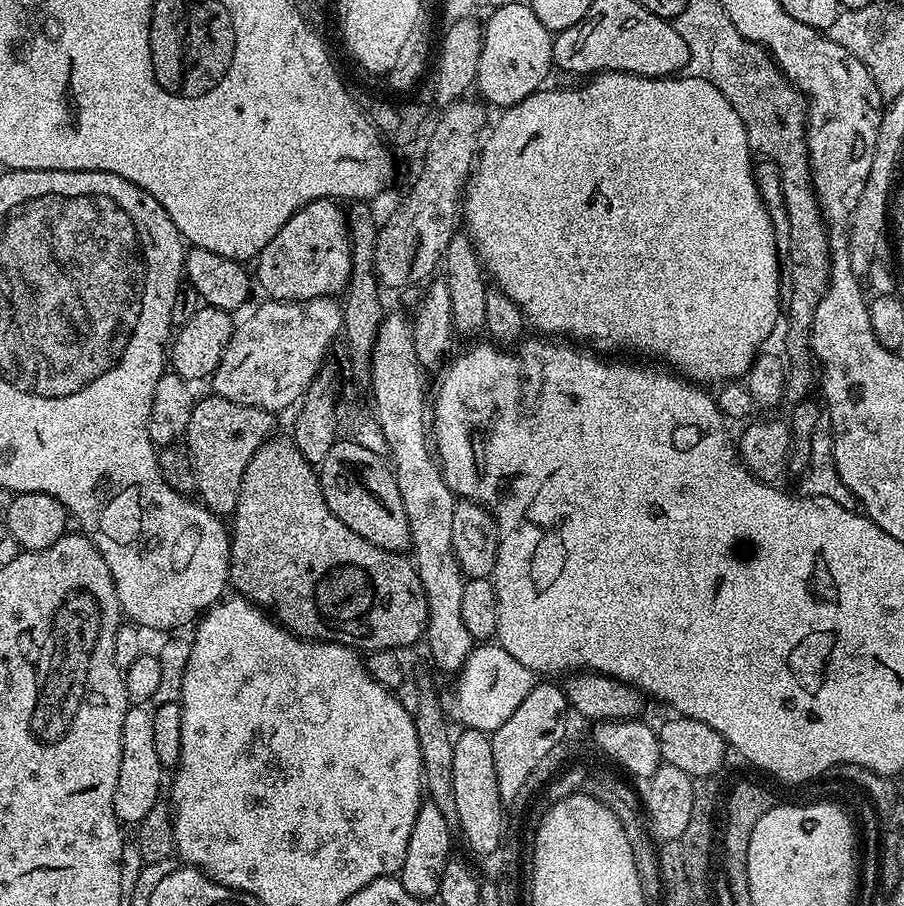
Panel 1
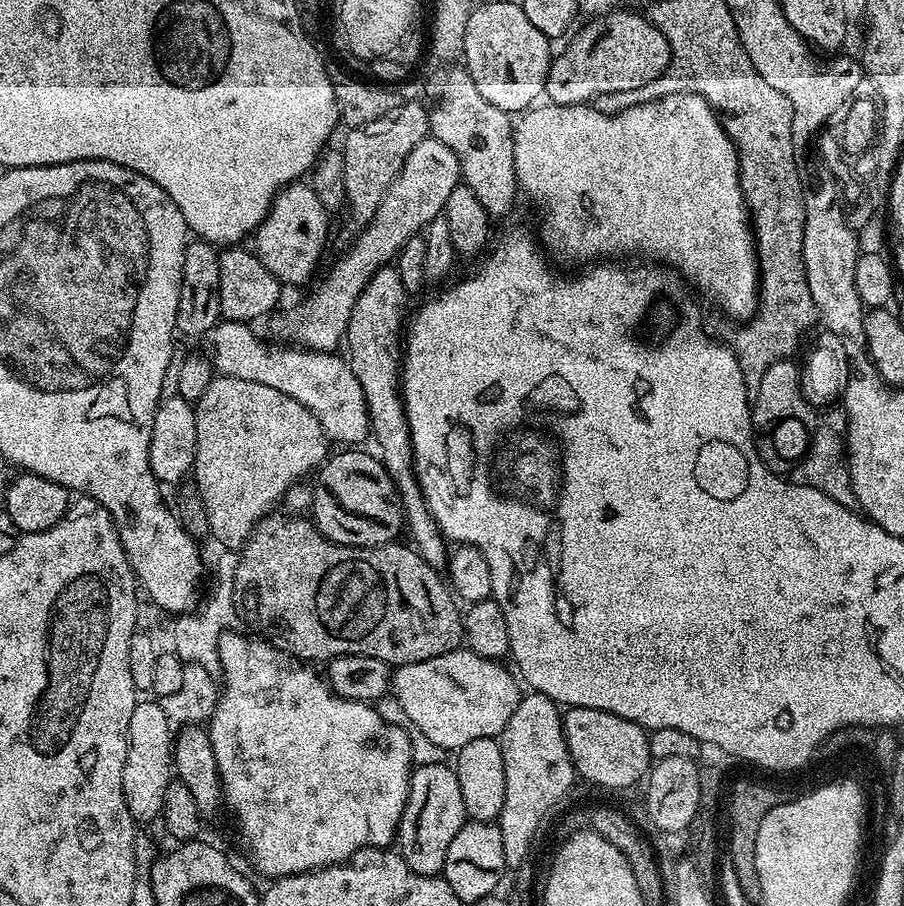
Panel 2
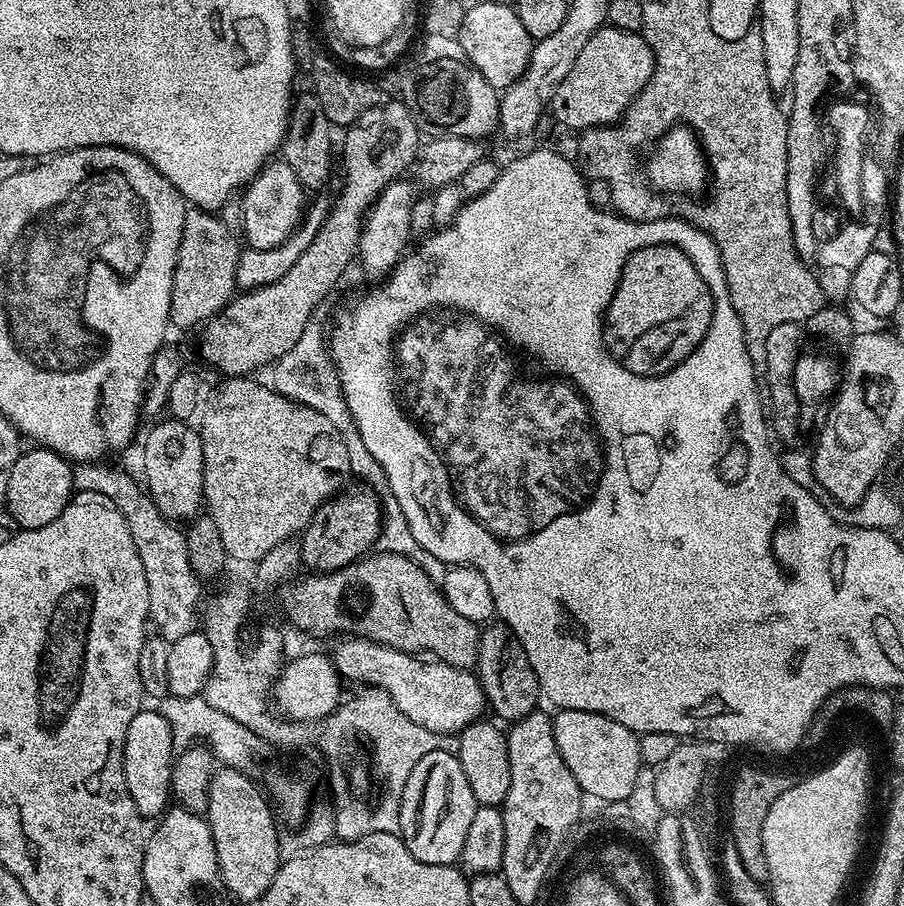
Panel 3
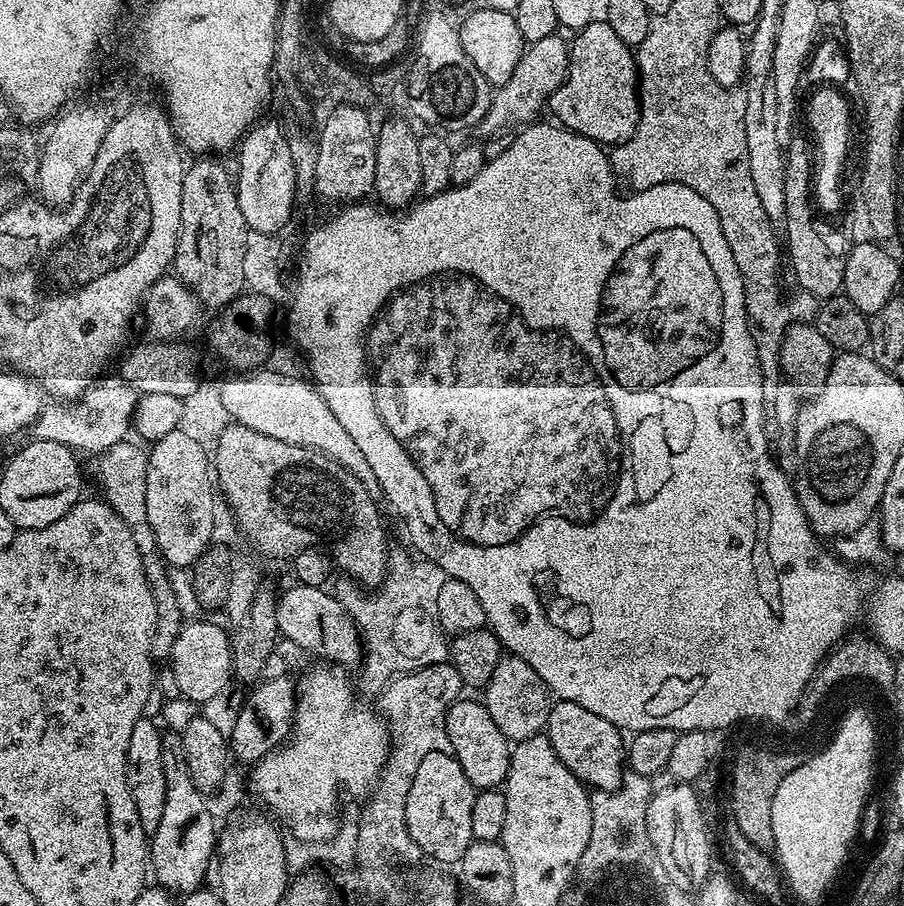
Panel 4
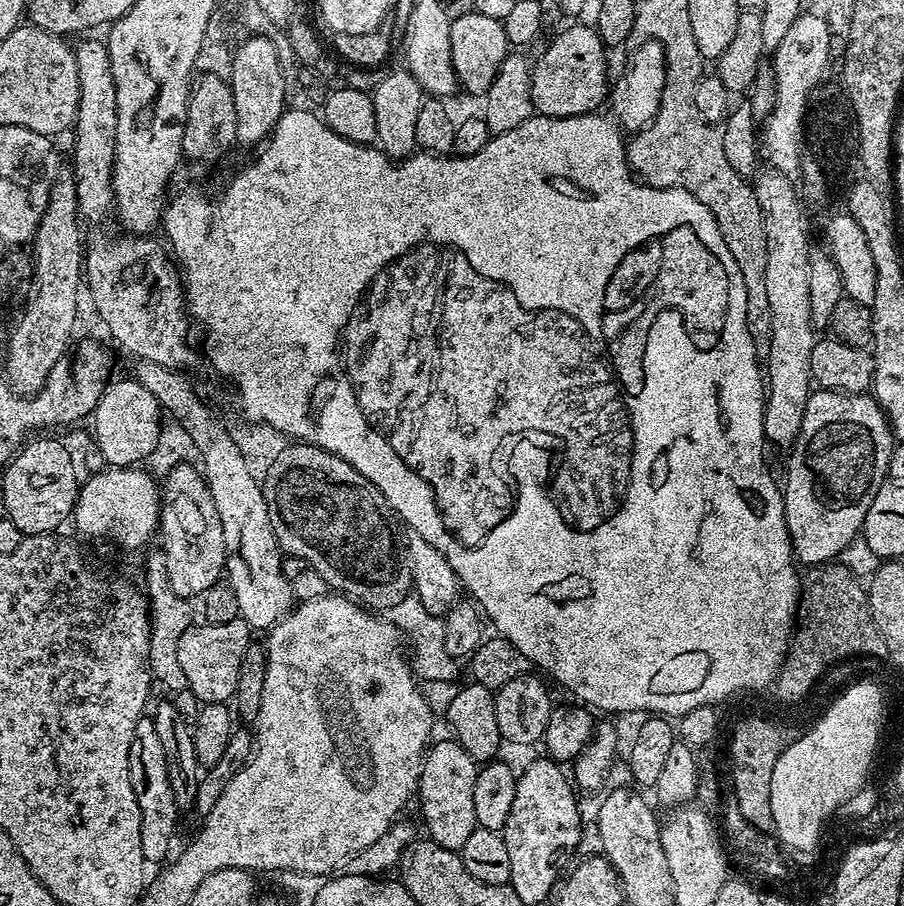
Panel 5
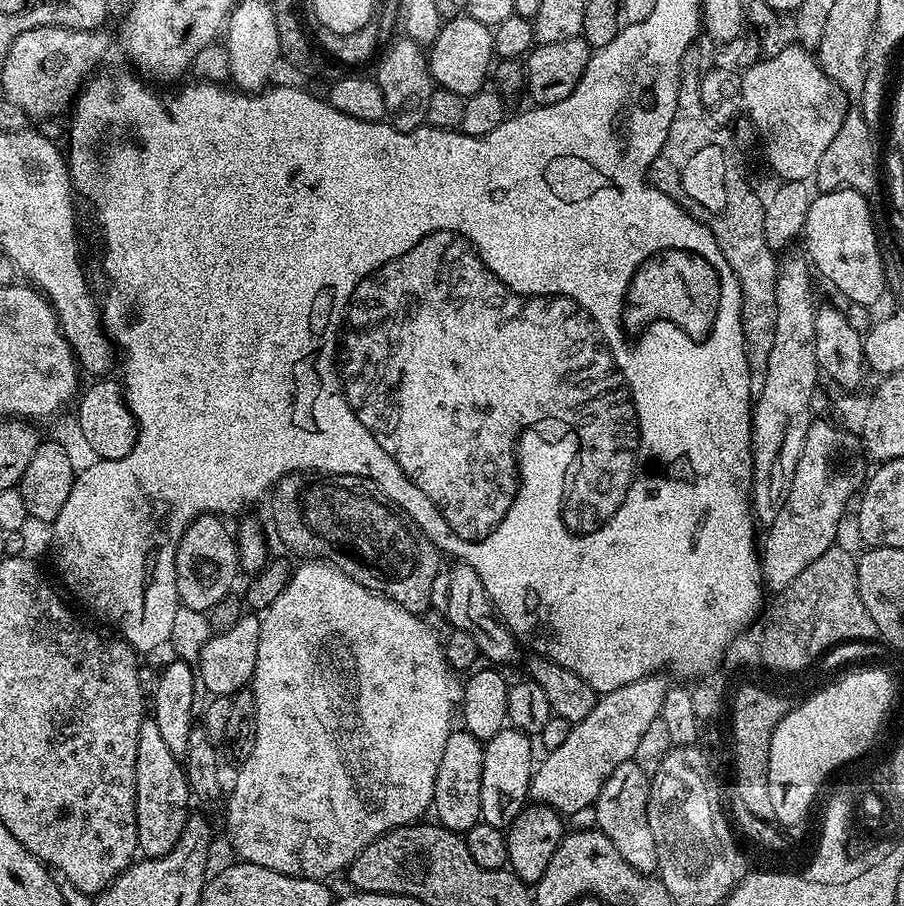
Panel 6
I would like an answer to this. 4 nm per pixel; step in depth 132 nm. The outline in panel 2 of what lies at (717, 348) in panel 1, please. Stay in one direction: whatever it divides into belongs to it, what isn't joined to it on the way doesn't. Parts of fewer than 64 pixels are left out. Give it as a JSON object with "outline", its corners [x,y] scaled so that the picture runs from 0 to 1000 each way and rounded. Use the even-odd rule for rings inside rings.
{"outline":[[[762,102],[737,104],[723,113],[715,113],[676,126],[666,124],[663,119],[650,115],[602,113],[596,117],[583,120],[570,134],[566,150],[571,202],[574,211],[579,214],[581,212],[588,220],[590,227],[597,233],[595,265],[607,279],[610,279],[608,277],[634,278],[639,286],[655,289],[660,285],[685,284],[681,283],[685,278],[713,278],[717,281],[713,284],[747,297],[771,323],[780,322],[785,330],[793,331],[812,352],[816,353],[815,355],[827,354],[836,348],[841,320],[841,298],[827,227],[823,223],[819,204],[819,184],[816,183],[814,163],[810,160],[810,155],[803,148],[803,143],[796,138],[791,121],[781,113],[781,108]]]}

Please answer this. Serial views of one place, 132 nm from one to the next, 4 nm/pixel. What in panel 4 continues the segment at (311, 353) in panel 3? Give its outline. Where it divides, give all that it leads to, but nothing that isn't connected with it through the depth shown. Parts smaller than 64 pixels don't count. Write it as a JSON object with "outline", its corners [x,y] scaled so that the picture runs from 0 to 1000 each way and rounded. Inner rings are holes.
{"outline":[[[433,608],[428,634],[414,656],[405,656],[406,652],[388,637],[376,636],[368,641],[369,660],[396,692],[403,712],[399,737],[405,748],[423,748],[428,753],[497,727],[498,709],[494,699],[488,695],[485,682],[486,652],[496,637],[482,621],[457,615]]]}

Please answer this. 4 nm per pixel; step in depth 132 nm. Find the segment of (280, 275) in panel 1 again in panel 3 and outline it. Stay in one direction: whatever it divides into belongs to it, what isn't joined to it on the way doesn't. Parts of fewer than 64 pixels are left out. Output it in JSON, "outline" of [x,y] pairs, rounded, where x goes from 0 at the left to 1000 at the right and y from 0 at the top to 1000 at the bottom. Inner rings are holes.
{"outline":[[[313,174],[302,175],[292,182],[292,187],[284,192],[279,200],[269,209],[270,216],[270,260],[274,264],[273,273],[275,275],[289,278],[290,276],[299,276],[306,274],[312,267],[316,267],[322,263],[323,257],[332,251],[336,242],[336,232],[338,228],[338,209],[332,203],[330,195],[325,192],[325,188],[321,185]]]}

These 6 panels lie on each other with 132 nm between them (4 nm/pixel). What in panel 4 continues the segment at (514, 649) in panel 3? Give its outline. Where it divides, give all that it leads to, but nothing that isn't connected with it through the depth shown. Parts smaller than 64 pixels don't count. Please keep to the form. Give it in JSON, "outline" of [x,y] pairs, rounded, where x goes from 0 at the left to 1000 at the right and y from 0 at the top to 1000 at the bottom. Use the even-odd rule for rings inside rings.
{"outline":[[[565,722],[554,723],[551,735],[546,735],[546,744],[542,753],[533,760],[533,776],[542,784],[542,792],[551,800],[551,806],[564,819],[591,815],[598,811],[606,802],[606,789],[613,776],[604,753],[591,744],[591,735],[586,735],[577,726]]]}

